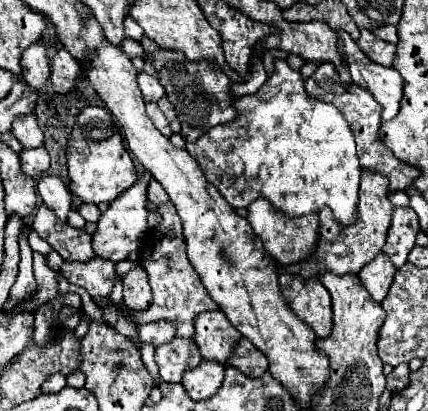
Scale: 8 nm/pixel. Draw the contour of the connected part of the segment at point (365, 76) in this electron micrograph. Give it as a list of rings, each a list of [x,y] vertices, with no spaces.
[[[338,33],[338,47],[346,55],[348,69],[352,73],[352,81],[370,91],[372,97],[382,105],[382,121],[390,121],[396,117],[402,101],[404,81],[392,67],[380,67],[372,63],[362,51],[356,47],[350,35]]]

